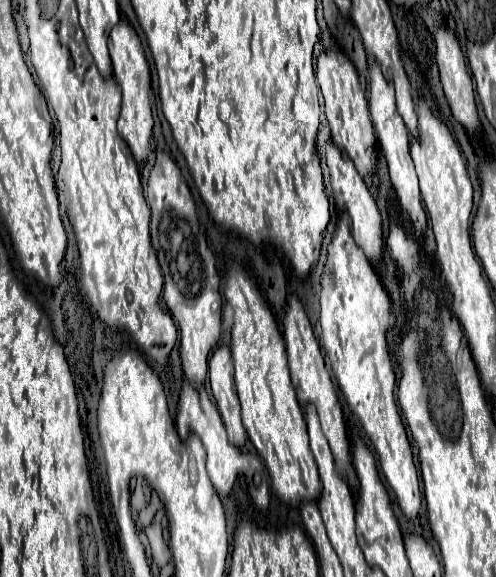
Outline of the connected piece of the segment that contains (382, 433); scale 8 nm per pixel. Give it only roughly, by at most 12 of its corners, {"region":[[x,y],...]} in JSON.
{"region":[[346,214],[320,342],[404,516],[422,502],[394,400],[392,302]]}

